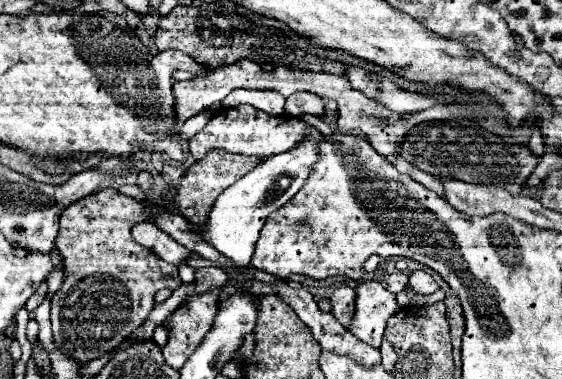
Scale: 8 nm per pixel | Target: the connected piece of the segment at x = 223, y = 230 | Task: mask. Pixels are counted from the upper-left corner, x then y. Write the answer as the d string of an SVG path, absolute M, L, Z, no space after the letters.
M310 128L300 148L292 148L292 152L284 152L268 160L262 160L256 168L252 168L248 174L244 174L216 198L208 214L208 220L202 226L194 226L192 222L188 222L190 230L200 234L202 240L206 240L220 254L232 260L238 270L246 270L252 260L260 230L270 212L282 208L302 188L304 180L308 178L308 172L312 170L314 162L312 156L316 156L312 152L316 152L316 140L320 140L320 136L322 134L316 128Z

